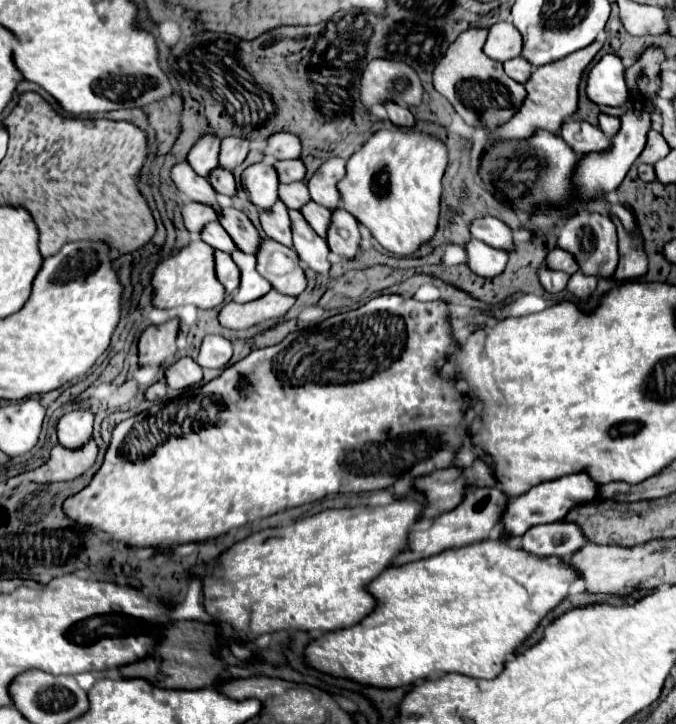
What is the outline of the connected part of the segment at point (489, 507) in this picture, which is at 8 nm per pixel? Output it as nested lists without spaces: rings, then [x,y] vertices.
[[[472,488],[468,490],[464,502],[454,510],[444,513],[432,523],[429,529],[418,530],[418,522],[412,526],[412,550],[400,558],[400,562],[412,562],[412,558],[426,558],[428,554],[438,554],[448,546],[466,546],[468,542],[478,542],[480,538],[488,538],[492,530],[502,522],[504,508],[510,498],[498,488]]]

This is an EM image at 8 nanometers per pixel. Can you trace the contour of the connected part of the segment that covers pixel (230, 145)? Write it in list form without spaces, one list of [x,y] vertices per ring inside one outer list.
[[[224,138],[220,150],[220,166],[224,170],[234,170],[248,156],[248,140],[242,138]]]

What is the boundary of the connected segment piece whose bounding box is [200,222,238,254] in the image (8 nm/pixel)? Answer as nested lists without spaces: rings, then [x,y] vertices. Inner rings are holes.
[[[210,222],[208,226],[204,226],[204,230],[200,232],[200,238],[208,242],[212,248],[228,252],[228,254],[238,250],[238,246],[232,242],[232,238],[228,238],[228,232],[222,228],[220,222]]]

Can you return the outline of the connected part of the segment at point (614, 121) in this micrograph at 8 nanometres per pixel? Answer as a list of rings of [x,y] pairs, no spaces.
[[[600,114],[600,130],[604,132],[604,134],[610,134],[610,136],[614,136],[618,130],[620,130],[620,118],[616,118],[616,116],[610,116],[610,114]]]

